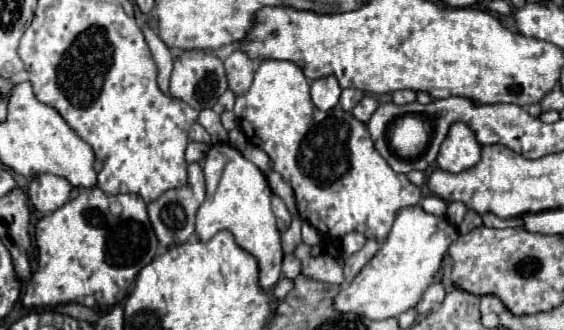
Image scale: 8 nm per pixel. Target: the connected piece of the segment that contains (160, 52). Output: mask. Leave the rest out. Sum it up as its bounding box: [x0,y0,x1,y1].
[143,27,173,93]

